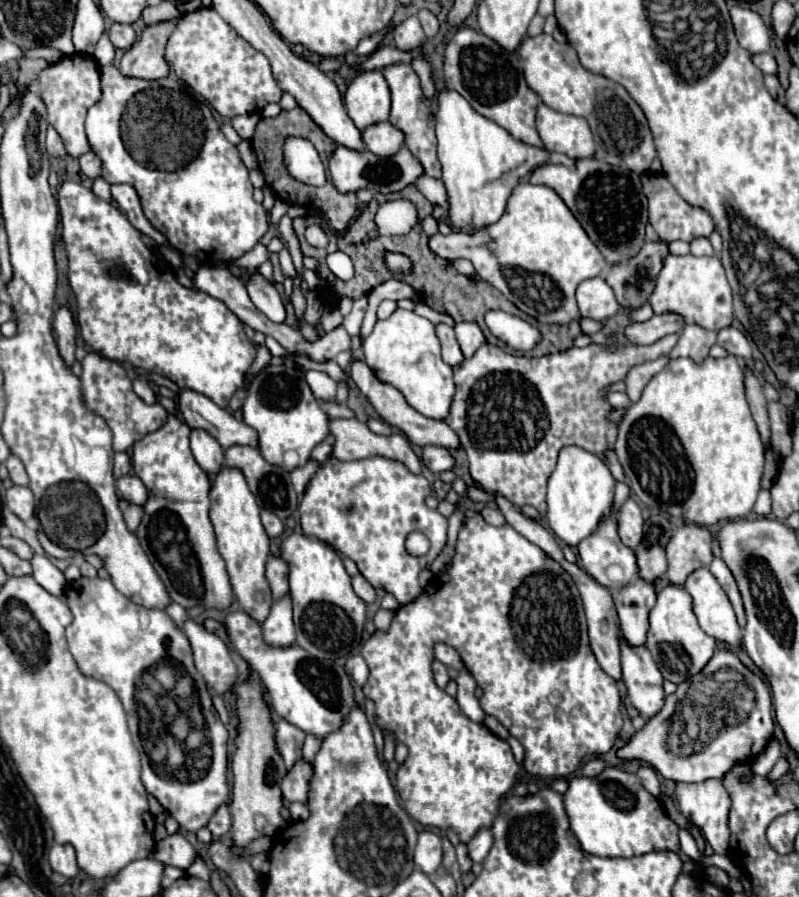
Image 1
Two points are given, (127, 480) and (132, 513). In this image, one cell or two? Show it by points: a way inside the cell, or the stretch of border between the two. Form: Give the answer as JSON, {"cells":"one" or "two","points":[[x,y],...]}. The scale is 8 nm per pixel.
{"cells":"two","points":[[120,497],[122,499],[125,499],[126,501],[130,501],[130,503],[137,503],[138,505],[143,506]]}

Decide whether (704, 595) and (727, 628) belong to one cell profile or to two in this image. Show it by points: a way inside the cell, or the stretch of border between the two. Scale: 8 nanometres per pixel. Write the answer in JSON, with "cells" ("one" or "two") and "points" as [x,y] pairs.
{"cells":"one","points":[[723,607]]}

